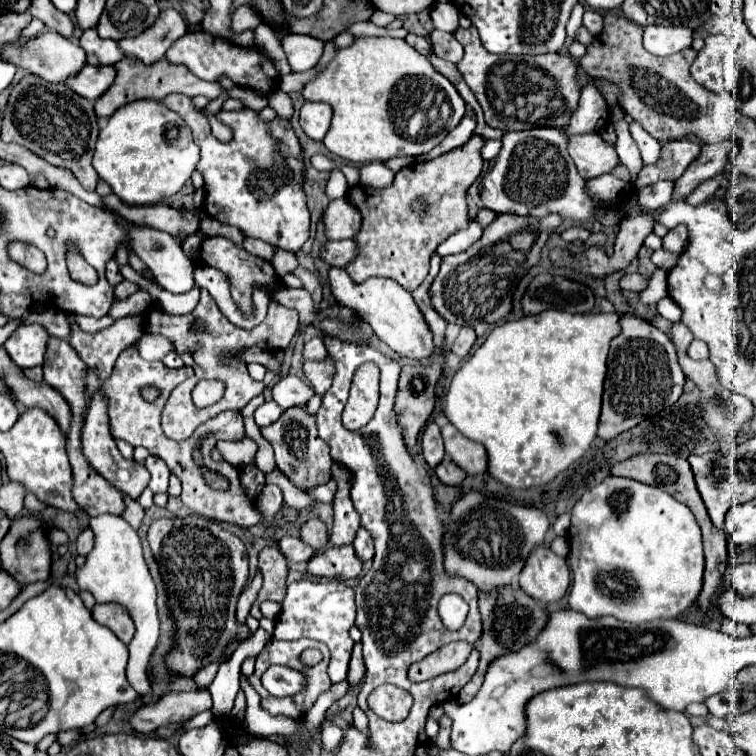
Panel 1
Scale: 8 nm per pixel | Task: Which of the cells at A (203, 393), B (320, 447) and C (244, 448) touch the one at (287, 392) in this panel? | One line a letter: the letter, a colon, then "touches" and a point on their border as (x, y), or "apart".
A: apart
B: touches (294, 405)
C: apart

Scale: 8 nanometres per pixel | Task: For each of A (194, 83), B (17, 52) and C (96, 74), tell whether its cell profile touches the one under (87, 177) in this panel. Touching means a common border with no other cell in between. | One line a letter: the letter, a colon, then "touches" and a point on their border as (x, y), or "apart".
A: touches (94, 112)
B: touches (44, 79)
C: touches (77, 94)

